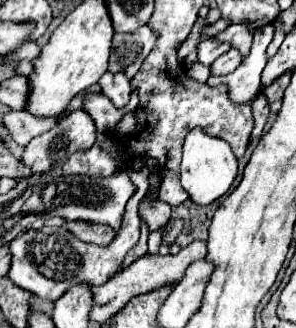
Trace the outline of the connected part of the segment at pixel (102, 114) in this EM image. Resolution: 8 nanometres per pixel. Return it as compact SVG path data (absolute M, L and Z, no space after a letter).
M133 91L130 96L128 105L124 108L117 109L109 97L105 97L103 93L85 93L85 103L83 103L83 111L89 113L95 121L97 131L107 133L115 127L115 123L121 121L123 115L134 111L139 105L139 97L137 91Z

